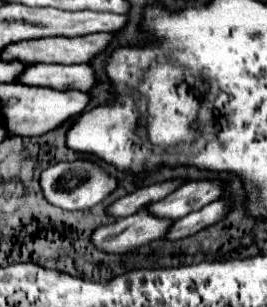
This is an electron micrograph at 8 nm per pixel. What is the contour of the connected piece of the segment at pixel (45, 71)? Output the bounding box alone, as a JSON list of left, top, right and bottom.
[19,64,97,92]

